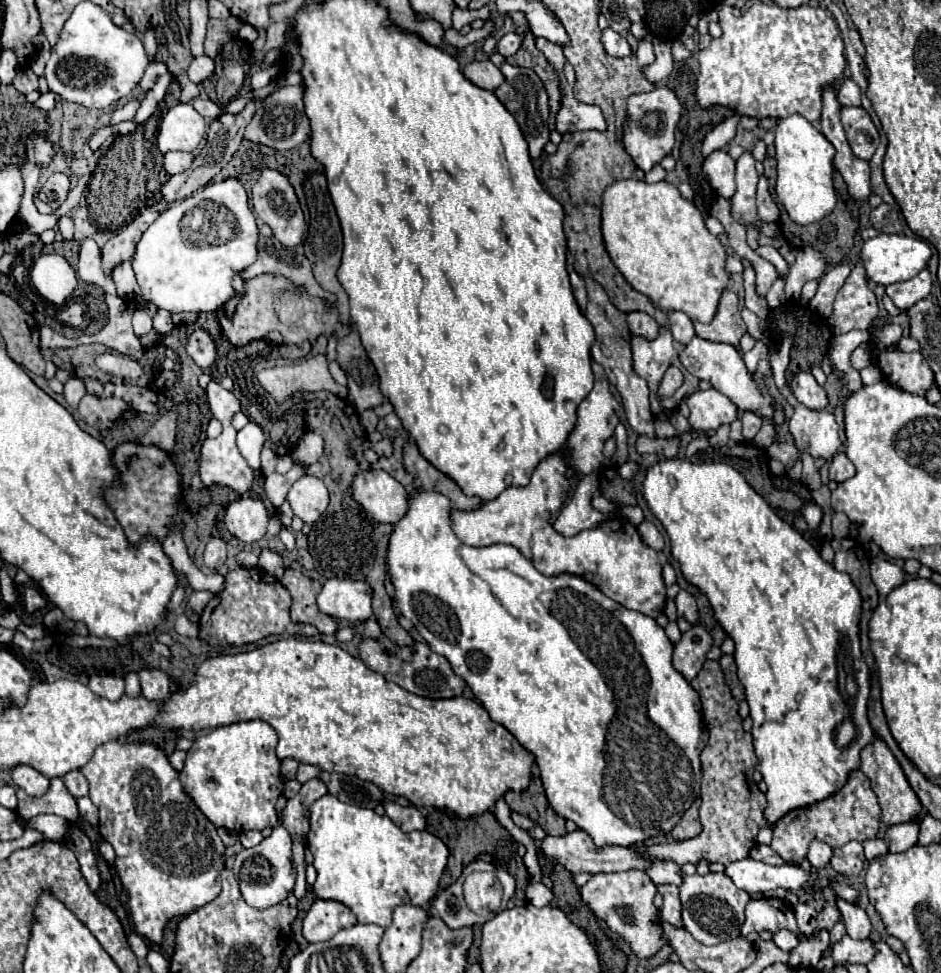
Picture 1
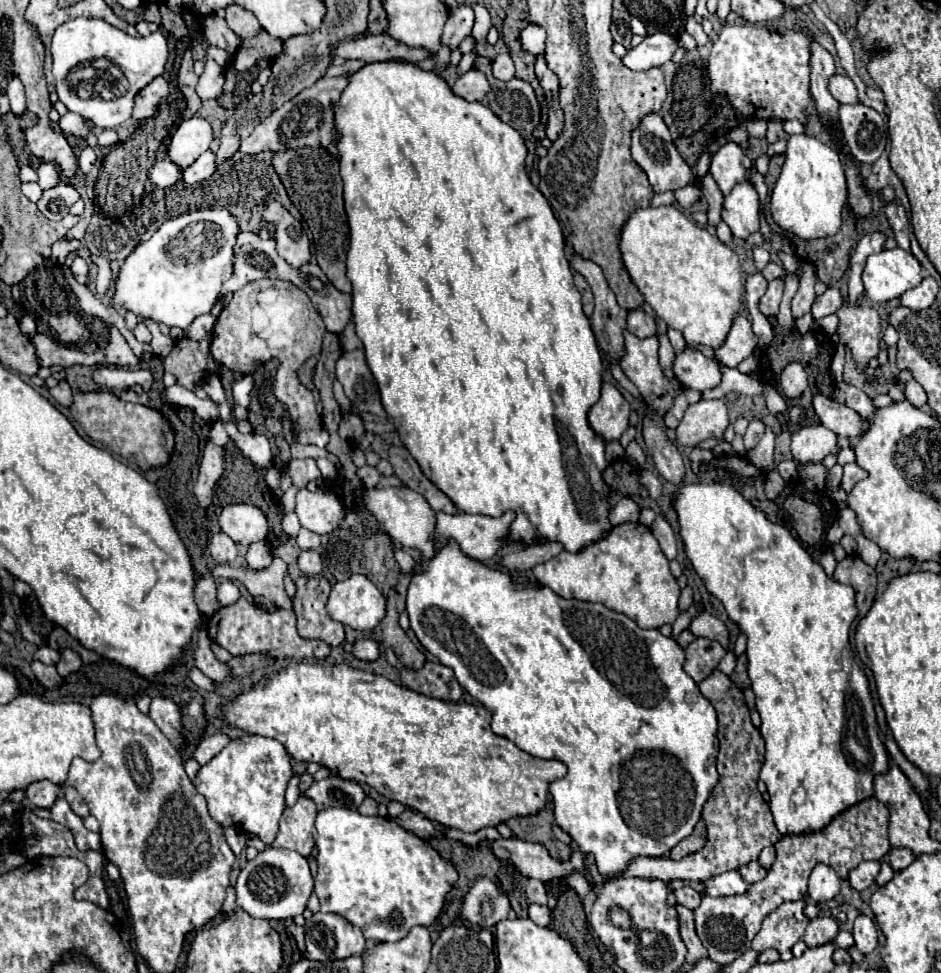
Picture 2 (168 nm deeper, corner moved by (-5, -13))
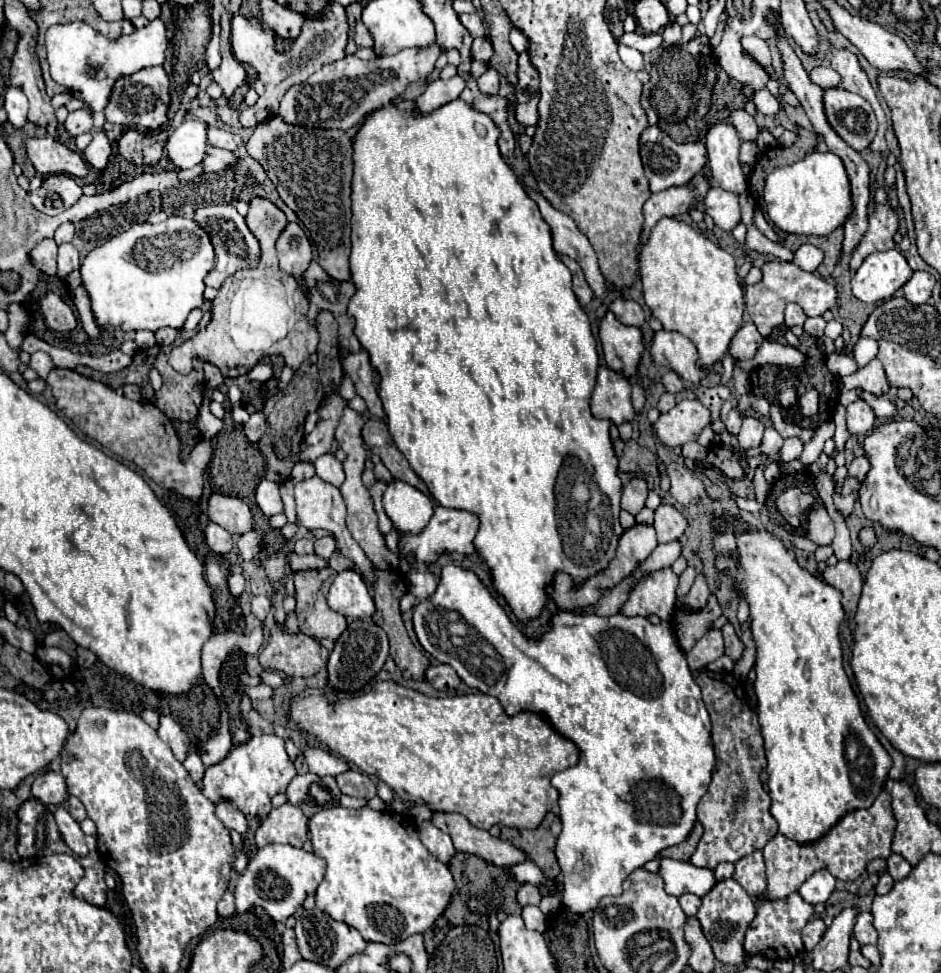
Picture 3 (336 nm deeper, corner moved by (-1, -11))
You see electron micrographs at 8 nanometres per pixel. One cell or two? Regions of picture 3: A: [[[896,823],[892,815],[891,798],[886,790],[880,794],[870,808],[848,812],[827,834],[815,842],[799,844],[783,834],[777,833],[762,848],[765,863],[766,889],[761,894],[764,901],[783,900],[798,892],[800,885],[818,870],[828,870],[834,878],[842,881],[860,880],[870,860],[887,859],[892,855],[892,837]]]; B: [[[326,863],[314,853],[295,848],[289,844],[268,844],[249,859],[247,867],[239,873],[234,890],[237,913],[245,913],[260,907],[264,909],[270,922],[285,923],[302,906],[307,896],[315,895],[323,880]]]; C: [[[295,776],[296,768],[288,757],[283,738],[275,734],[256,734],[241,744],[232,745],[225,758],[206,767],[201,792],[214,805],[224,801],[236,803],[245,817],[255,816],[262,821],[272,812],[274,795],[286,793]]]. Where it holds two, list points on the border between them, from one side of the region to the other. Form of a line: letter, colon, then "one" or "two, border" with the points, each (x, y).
A: one
B: one
C: one

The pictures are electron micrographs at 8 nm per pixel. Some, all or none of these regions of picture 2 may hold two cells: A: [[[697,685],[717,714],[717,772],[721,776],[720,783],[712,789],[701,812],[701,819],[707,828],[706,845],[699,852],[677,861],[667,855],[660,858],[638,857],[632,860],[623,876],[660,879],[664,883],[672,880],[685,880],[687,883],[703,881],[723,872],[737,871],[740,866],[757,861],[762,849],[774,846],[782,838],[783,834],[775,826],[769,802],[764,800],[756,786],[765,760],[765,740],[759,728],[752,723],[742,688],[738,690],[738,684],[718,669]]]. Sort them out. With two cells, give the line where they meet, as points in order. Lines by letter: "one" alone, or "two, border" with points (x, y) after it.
A: one

